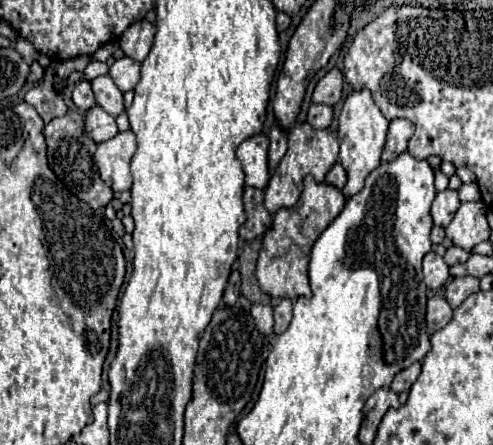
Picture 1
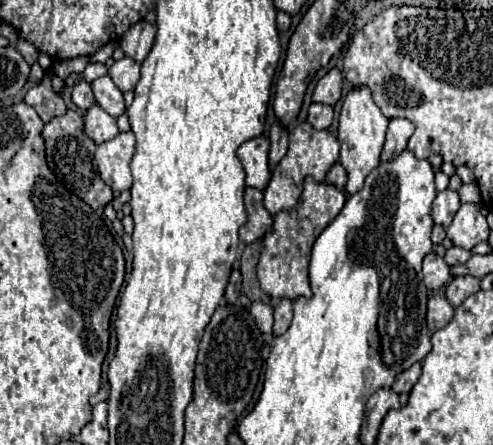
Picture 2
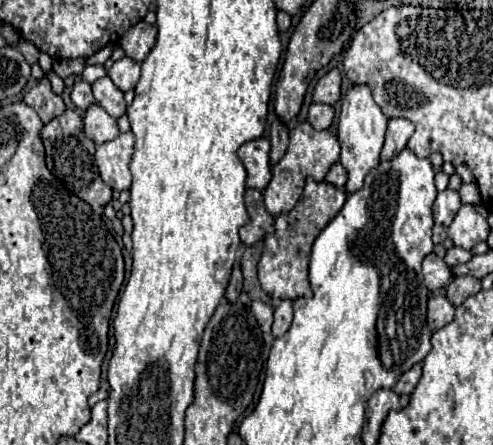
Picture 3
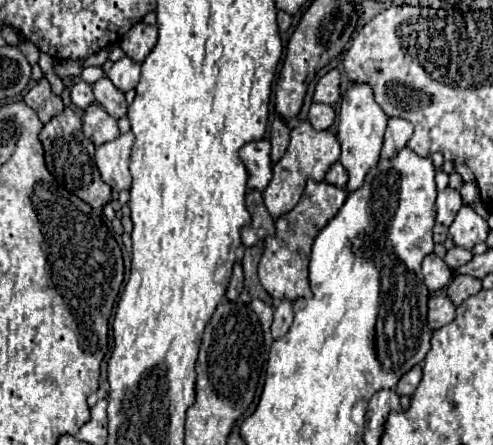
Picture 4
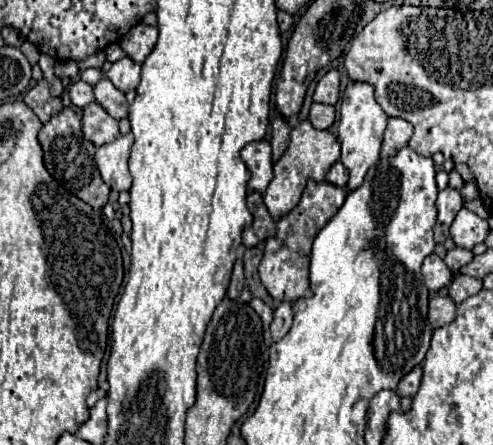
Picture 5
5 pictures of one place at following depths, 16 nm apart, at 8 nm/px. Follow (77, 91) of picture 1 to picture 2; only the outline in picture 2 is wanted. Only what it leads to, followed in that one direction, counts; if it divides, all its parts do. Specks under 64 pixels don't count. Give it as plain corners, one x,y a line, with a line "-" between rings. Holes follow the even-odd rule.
80,80
76,82
74,86
74,92
72,92
72,102
80,108
80,110
88,110
90,106
94,106
94,94
92,94
92,88
86,80

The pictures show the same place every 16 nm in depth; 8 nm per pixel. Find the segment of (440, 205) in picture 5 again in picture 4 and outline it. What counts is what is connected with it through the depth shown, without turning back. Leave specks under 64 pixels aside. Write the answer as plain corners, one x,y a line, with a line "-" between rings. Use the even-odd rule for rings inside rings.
446,188
442,192
438,192
438,198
436,198
436,222
444,224
444,226
450,226
456,212
462,208
462,200
460,200
460,194
452,188

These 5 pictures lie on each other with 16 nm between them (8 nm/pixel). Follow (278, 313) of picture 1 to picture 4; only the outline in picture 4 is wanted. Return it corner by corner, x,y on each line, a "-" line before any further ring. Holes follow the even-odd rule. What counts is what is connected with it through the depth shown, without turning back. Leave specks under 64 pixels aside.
282,300
280,306
274,310
274,322
272,322
272,336
274,340
282,338
292,324
292,302

